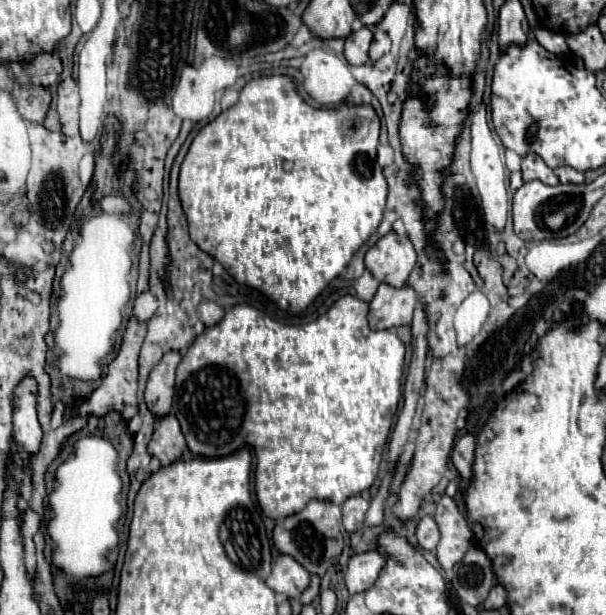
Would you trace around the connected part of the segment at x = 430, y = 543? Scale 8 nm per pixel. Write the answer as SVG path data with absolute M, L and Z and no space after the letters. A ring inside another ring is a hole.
M425 515L419 525L417 525L417 531L415 531L415 537L417 537L417 543L419 547L427 549L427 551L435 551L437 543L439 543L439 529L433 521L433 517Z

